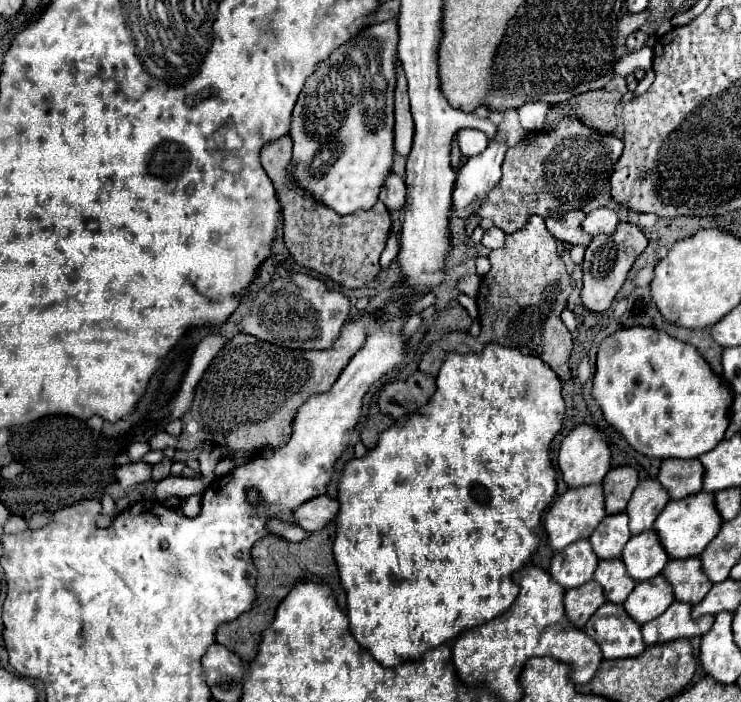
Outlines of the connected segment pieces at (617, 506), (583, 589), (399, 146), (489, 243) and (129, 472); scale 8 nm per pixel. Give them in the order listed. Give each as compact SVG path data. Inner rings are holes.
M629 466L611 468L603 478L603 496L605 496L605 510L607 514L619 514L625 510L635 486L639 482L637 470Z
M591 580L579 588L567 590L563 602L565 602L567 620L575 628L581 630L587 624L587 620L591 618L591 614L605 602L605 596L603 596L603 590L599 588L599 584L595 584Z
M401 62L395 64L395 152L407 156L411 150L413 140L413 118L409 112L409 98L407 98L407 78Z
M489 228L489 230L485 230L481 242L483 242L483 246L487 246L491 250L501 248L505 244L505 232L499 230L499 228Z
M147 462L123 464L115 470L115 478L123 488L133 488L133 486L149 480L149 476L151 476L151 464L147 464Z

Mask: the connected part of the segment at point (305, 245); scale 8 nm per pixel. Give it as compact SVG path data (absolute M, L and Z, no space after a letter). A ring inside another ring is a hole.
M281 136L261 148L261 164L267 176L271 176L277 196L283 204L287 250L291 252L297 264L321 272L331 280L343 284L345 288L365 286L379 274L379 256L385 248L391 230L391 218L387 206L383 202L377 202L371 210L339 216L337 212L331 212L331 208L315 204L311 196L303 196L303 192L299 192L299 188L295 188L293 184L285 184L289 182L287 176L289 162L291 162L289 136Z

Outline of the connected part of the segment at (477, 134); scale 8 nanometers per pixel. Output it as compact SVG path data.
M463 128L457 136L457 142L459 142L463 156L469 158L469 156L483 152L483 148L487 146L487 134L477 128Z

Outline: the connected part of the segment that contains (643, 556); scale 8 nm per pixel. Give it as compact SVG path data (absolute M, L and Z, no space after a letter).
M653 530L641 532L639 536L631 536L623 548L621 560L627 568L627 574L635 582L655 578L663 570L663 566L669 562Z

